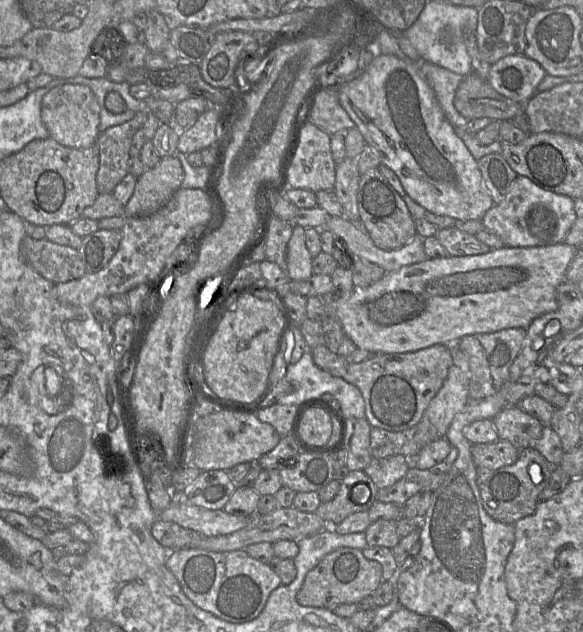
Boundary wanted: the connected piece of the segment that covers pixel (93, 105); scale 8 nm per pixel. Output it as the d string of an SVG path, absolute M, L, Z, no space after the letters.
M81 84L59 85L46 93L41 102L41 120L49 137L59 144L75 149L95 144L99 135L99 105L89 87Z

